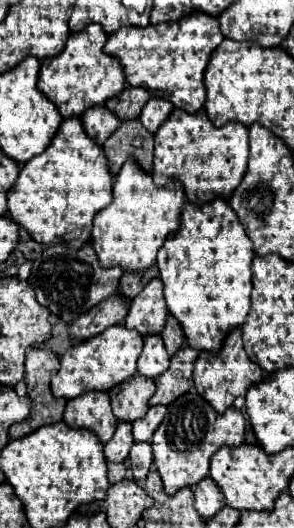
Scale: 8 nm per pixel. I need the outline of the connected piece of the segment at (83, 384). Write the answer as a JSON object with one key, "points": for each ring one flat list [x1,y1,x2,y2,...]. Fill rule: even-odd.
{"points":[[113,325,101,335,77,341,61,357,61,369,51,381,51,391,55,397,75,399,87,391,109,391,111,387,129,381,137,371,137,359,143,349,143,339,137,331,127,329,125,325]]}

